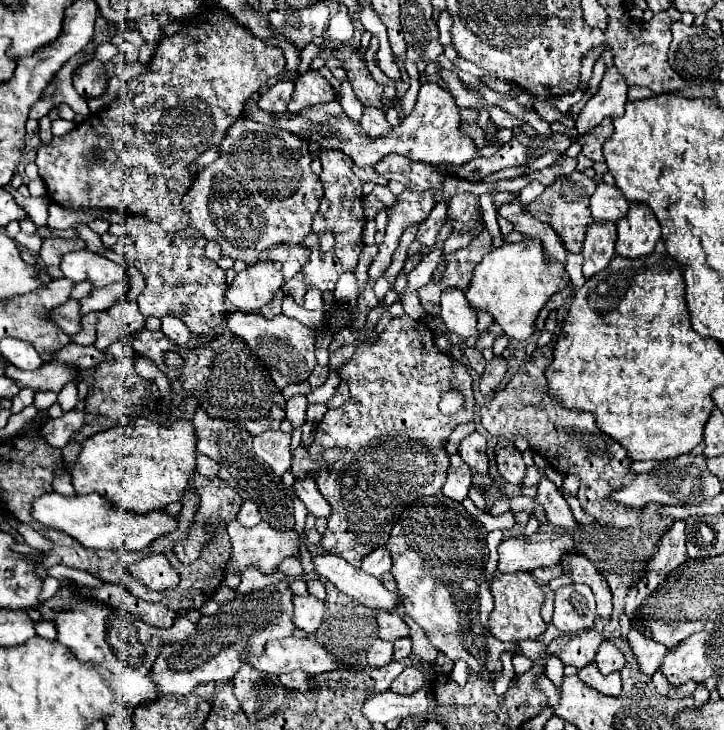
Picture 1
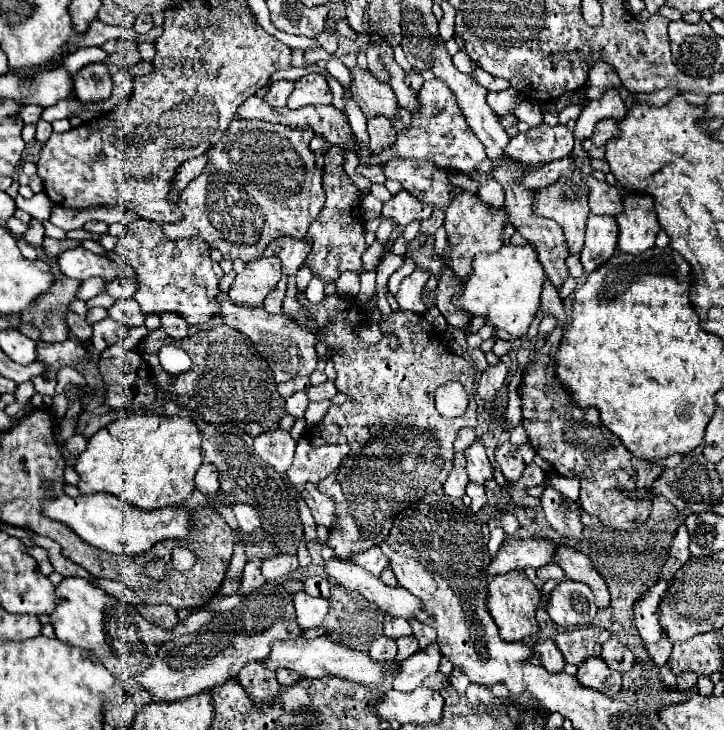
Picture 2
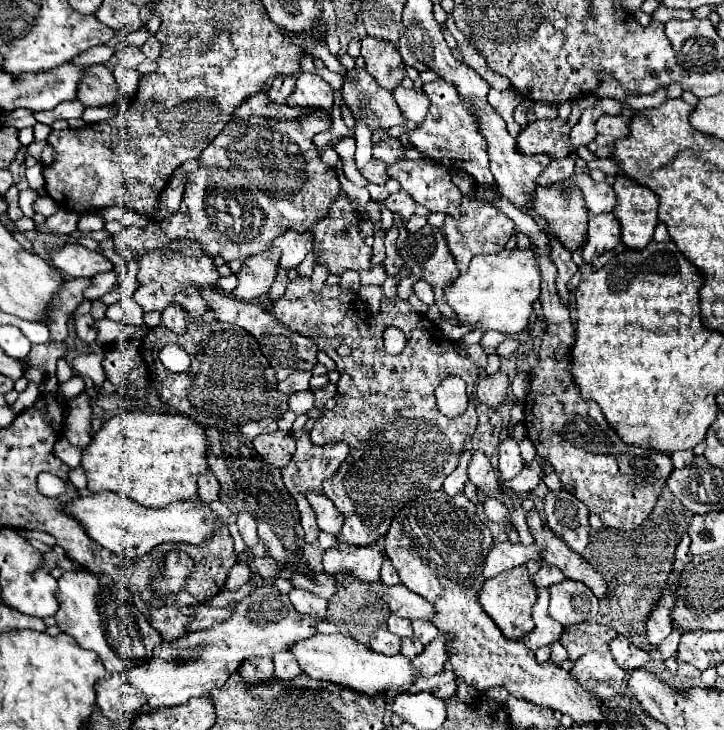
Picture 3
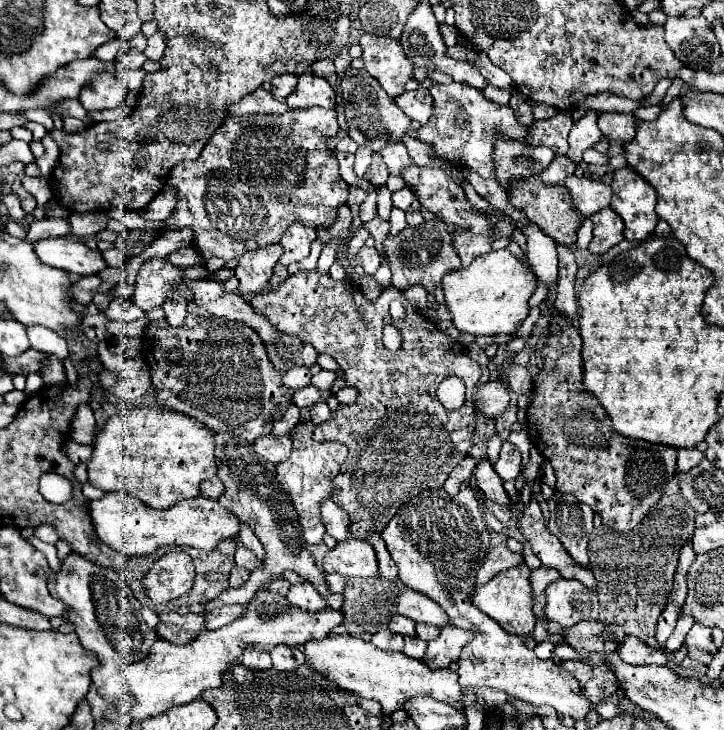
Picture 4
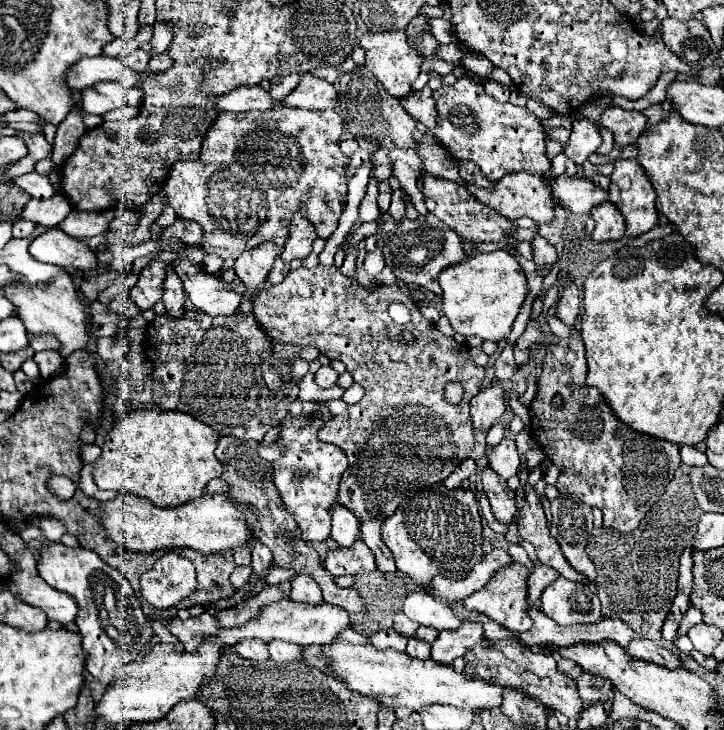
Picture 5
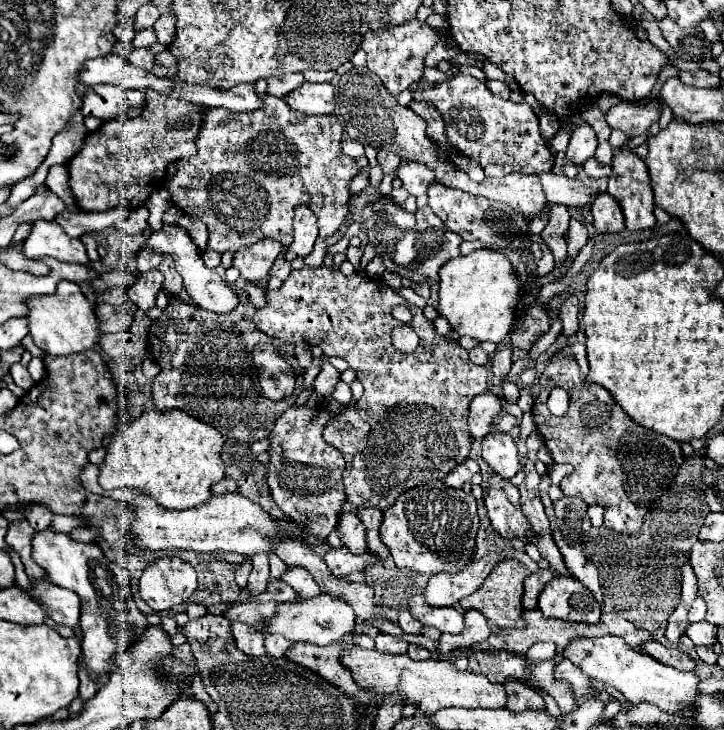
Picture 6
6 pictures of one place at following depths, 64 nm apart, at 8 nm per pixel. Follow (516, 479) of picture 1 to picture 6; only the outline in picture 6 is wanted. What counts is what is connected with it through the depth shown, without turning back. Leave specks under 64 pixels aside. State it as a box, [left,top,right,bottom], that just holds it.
[482,434,520,480]

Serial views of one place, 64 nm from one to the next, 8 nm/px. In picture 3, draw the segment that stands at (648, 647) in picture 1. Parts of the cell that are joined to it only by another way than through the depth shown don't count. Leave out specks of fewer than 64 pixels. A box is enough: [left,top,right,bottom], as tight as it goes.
[658,630,682,660]

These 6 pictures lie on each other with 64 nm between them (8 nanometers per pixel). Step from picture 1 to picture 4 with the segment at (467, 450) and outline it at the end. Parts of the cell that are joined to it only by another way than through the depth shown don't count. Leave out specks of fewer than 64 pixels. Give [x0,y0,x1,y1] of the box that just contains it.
[474,460,510,506]

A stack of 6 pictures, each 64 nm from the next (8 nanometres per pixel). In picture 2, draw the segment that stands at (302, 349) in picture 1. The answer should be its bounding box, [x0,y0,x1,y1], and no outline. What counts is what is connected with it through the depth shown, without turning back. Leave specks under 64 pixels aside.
[220,300,318,384]

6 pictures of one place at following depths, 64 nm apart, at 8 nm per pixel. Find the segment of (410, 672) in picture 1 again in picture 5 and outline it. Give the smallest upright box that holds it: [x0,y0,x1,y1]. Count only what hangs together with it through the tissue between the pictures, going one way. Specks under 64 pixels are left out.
[430,624,482,664]

